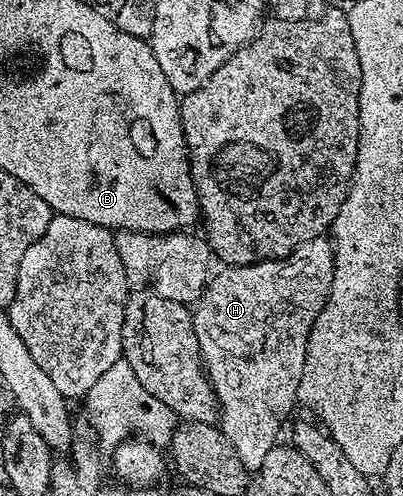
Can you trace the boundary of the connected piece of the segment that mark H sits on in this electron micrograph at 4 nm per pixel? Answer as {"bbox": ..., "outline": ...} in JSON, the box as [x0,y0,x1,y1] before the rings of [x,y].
{"bbox":[192,238,336,470],"outline":[[[321,238],[313,240],[300,251],[292,253],[285,260],[267,260],[262,264],[247,264],[241,268],[235,266],[225,267],[224,272],[220,272],[211,277],[208,281],[208,287],[204,289],[203,296],[196,301],[192,314],[194,322],[194,334],[198,334],[200,343],[200,356],[204,360],[204,370],[208,381],[212,383],[212,389],[216,391],[216,399],[220,401],[220,415],[218,417],[218,426],[226,434],[226,438],[238,450],[238,458],[242,458],[242,466],[250,470],[259,470],[266,462],[266,454],[270,454],[272,448],[277,447],[280,436],[280,427],[284,424],[284,419],[292,412],[292,407],[297,407],[298,386],[302,382],[302,370],[306,366],[306,354],[308,353],[308,339],[312,333],[314,322],[318,314],[326,306],[328,296],[332,293],[332,283],[334,282],[334,266],[336,265],[336,254],[334,244],[331,239]]]}

